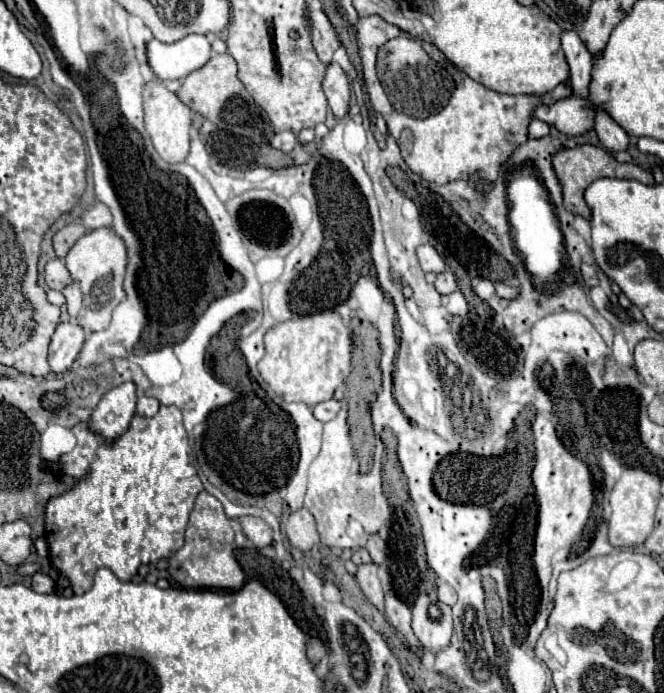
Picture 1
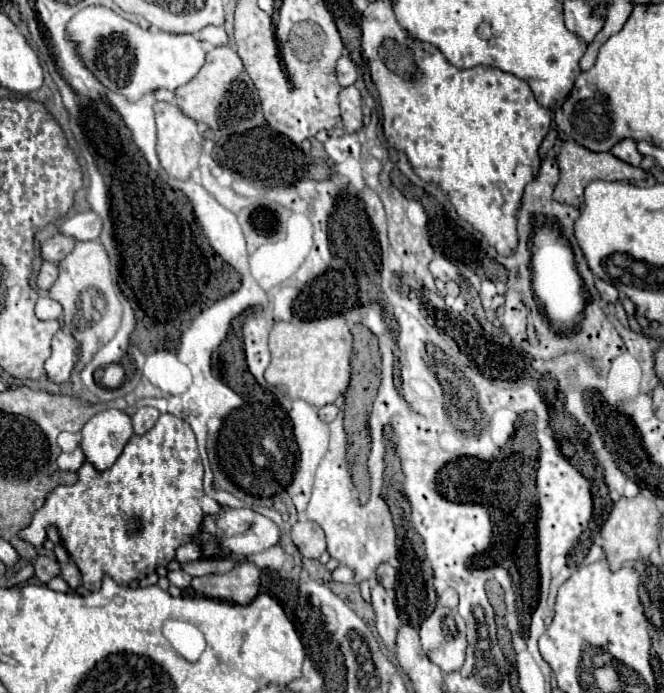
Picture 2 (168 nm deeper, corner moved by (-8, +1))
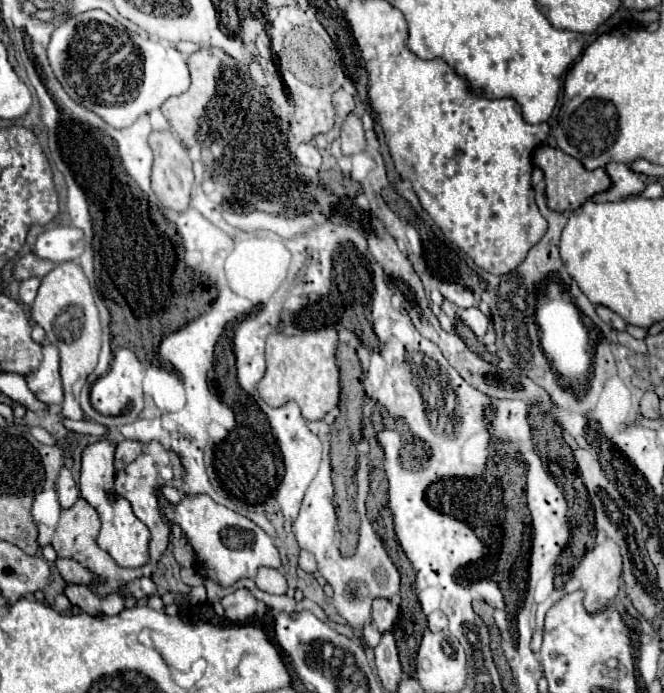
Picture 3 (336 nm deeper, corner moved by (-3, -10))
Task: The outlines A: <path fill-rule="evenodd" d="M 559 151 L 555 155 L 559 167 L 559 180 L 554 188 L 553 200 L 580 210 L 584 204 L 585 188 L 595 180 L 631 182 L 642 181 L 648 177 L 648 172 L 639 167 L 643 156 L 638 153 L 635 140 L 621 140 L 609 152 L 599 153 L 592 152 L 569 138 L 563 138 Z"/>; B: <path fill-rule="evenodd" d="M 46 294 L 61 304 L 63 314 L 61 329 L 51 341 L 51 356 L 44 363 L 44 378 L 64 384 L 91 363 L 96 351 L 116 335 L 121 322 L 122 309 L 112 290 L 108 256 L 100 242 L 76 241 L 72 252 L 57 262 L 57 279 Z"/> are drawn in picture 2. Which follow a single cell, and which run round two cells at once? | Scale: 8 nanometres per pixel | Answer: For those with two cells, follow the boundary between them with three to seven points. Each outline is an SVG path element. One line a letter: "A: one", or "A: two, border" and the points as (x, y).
A: two, border (609, 152), (623, 161), (638, 167)
B: two, border (61, 329), (67, 331), (76, 343), (76, 362), (72, 369), (74, 374)

